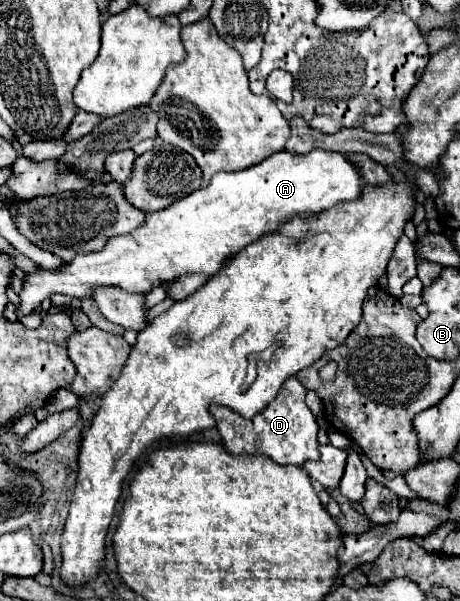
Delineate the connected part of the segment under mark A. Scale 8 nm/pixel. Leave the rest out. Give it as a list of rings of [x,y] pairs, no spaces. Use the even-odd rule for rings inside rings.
[[[322,149],[310,151],[306,155],[292,155],[286,151],[278,151],[250,169],[242,169],[236,173],[218,173],[210,179],[206,187],[190,193],[186,199],[172,203],[162,211],[146,215],[142,227],[134,229],[128,235],[116,235],[114,239],[108,239],[102,251],[76,255],[70,263],[58,267],[58,271],[36,267],[36,271],[28,273],[22,283],[22,291],[18,295],[20,313],[30,315],[44,299],[52,297],[54,293],[62,293],[72,299],[92,299],[96,287],[120,287],[128,293],[148,295],[154,287],[172,283],[182,275],[202,273],[206,277],[212,277],[222,269],[226,259],[234,257],[256,239],[276,231],[286,221],[304,215],[306,211],[322,213],[340,201],[358,199],[360,193],[358,179],[360,173],[356,165],[352,165],[342,153]]]

